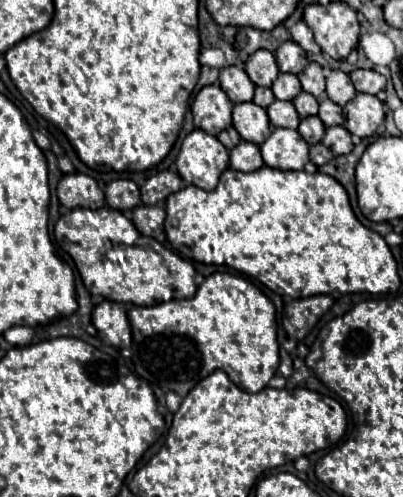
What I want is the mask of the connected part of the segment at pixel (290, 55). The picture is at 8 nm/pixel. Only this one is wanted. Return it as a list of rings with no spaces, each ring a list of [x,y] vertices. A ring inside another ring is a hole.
[[[292,40],[284,42],[278,46],[276,50],[276,62],[280,72],[290,72],[290,74],[300,74],[304,70],[304,66],[308,64],[306,52]]]

